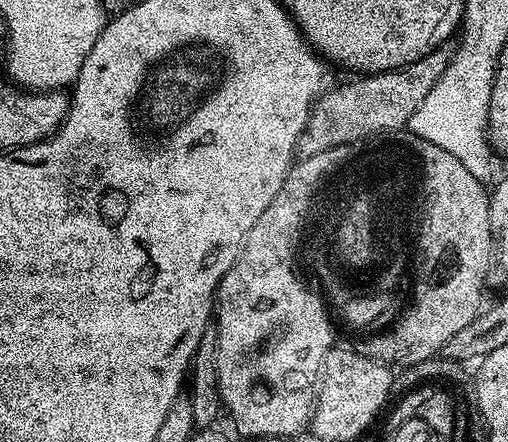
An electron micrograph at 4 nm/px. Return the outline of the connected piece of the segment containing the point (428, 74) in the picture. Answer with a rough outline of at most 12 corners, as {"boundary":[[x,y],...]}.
{"boundary":[[453,51],[329,89],[302,158],[401,131]]}

